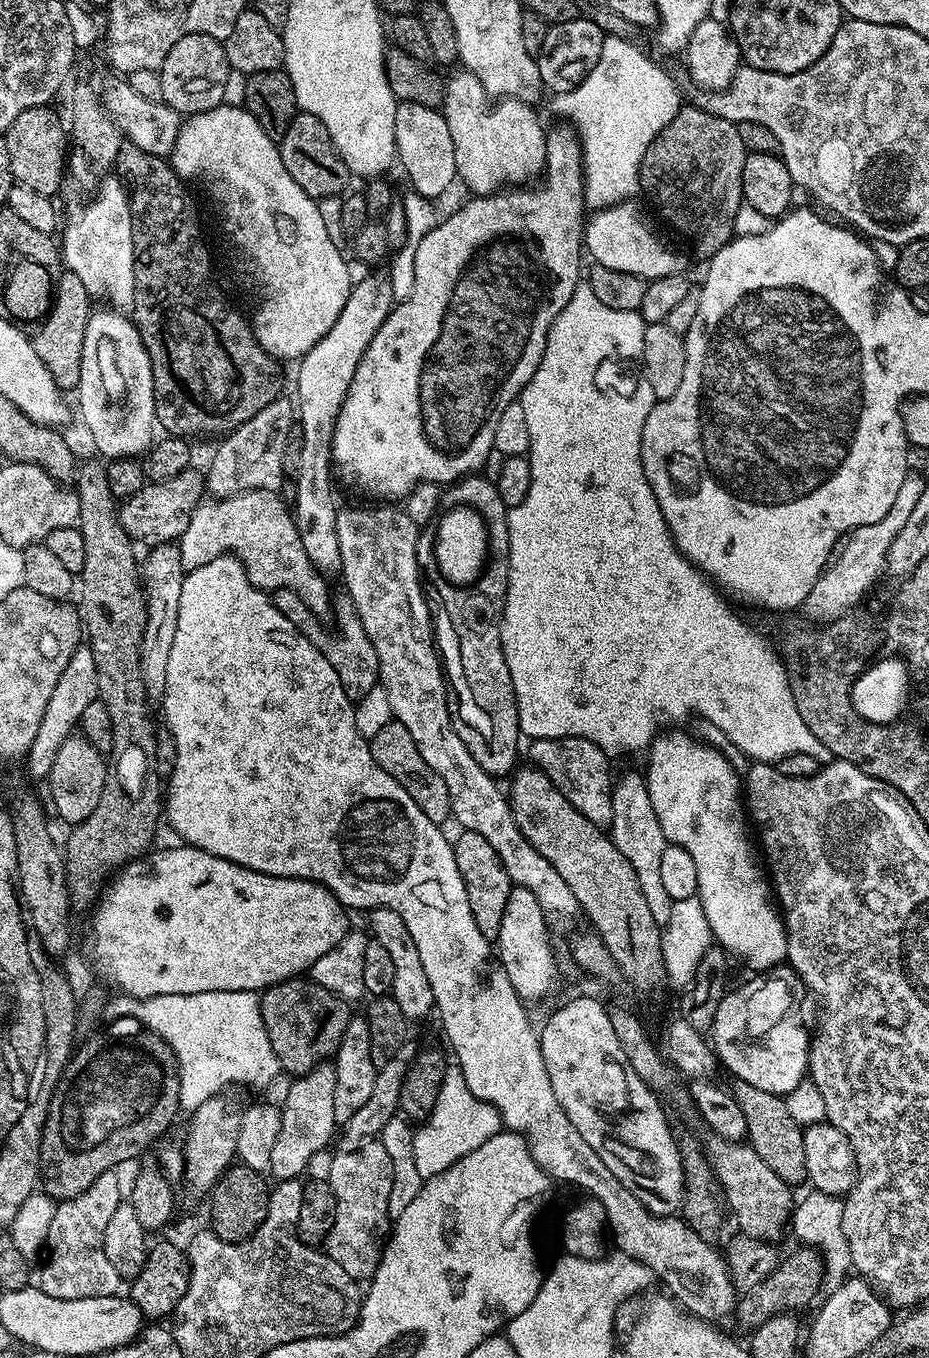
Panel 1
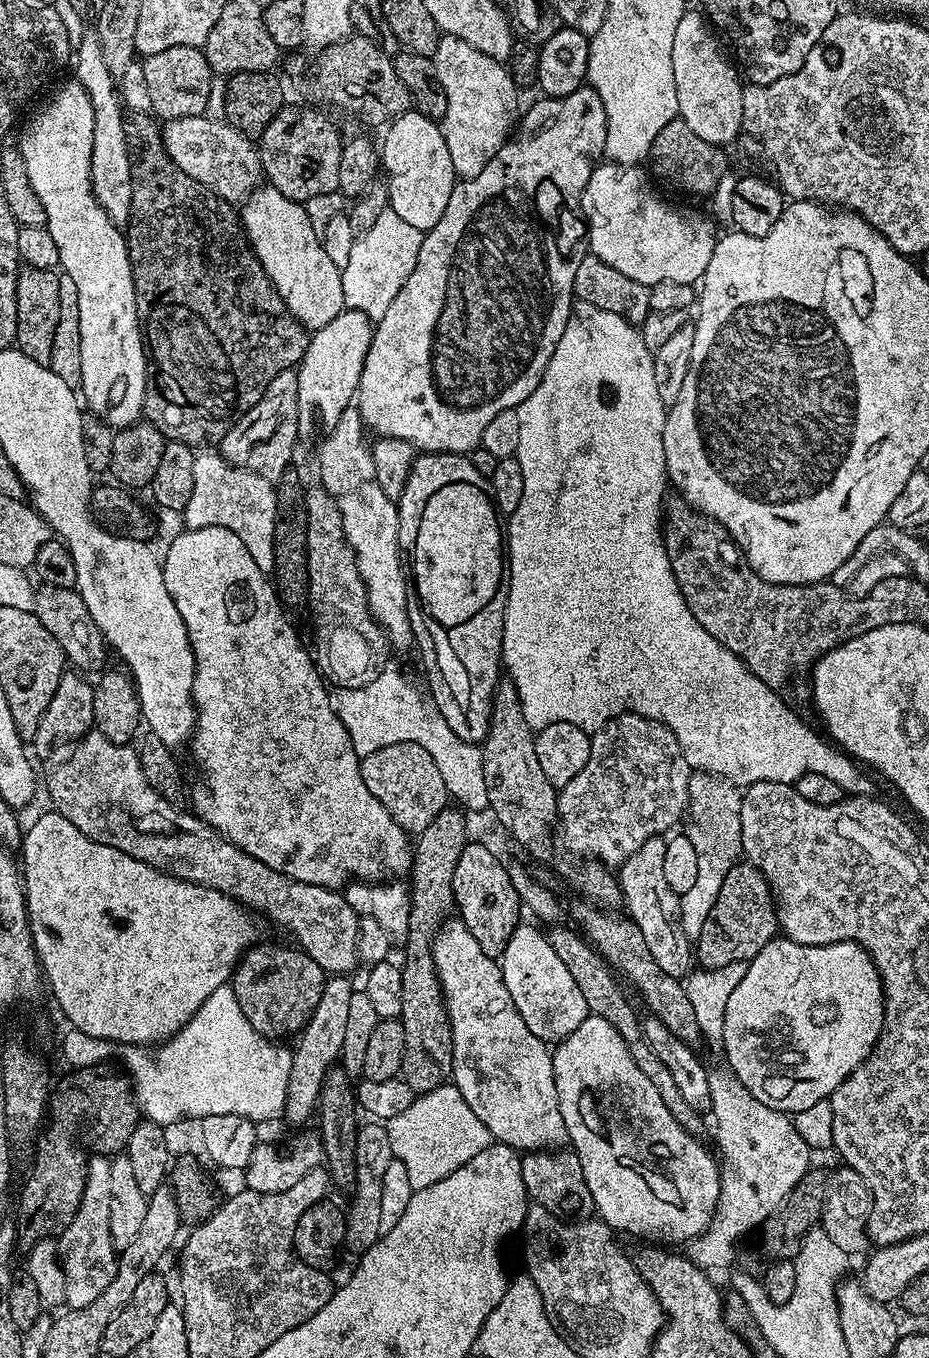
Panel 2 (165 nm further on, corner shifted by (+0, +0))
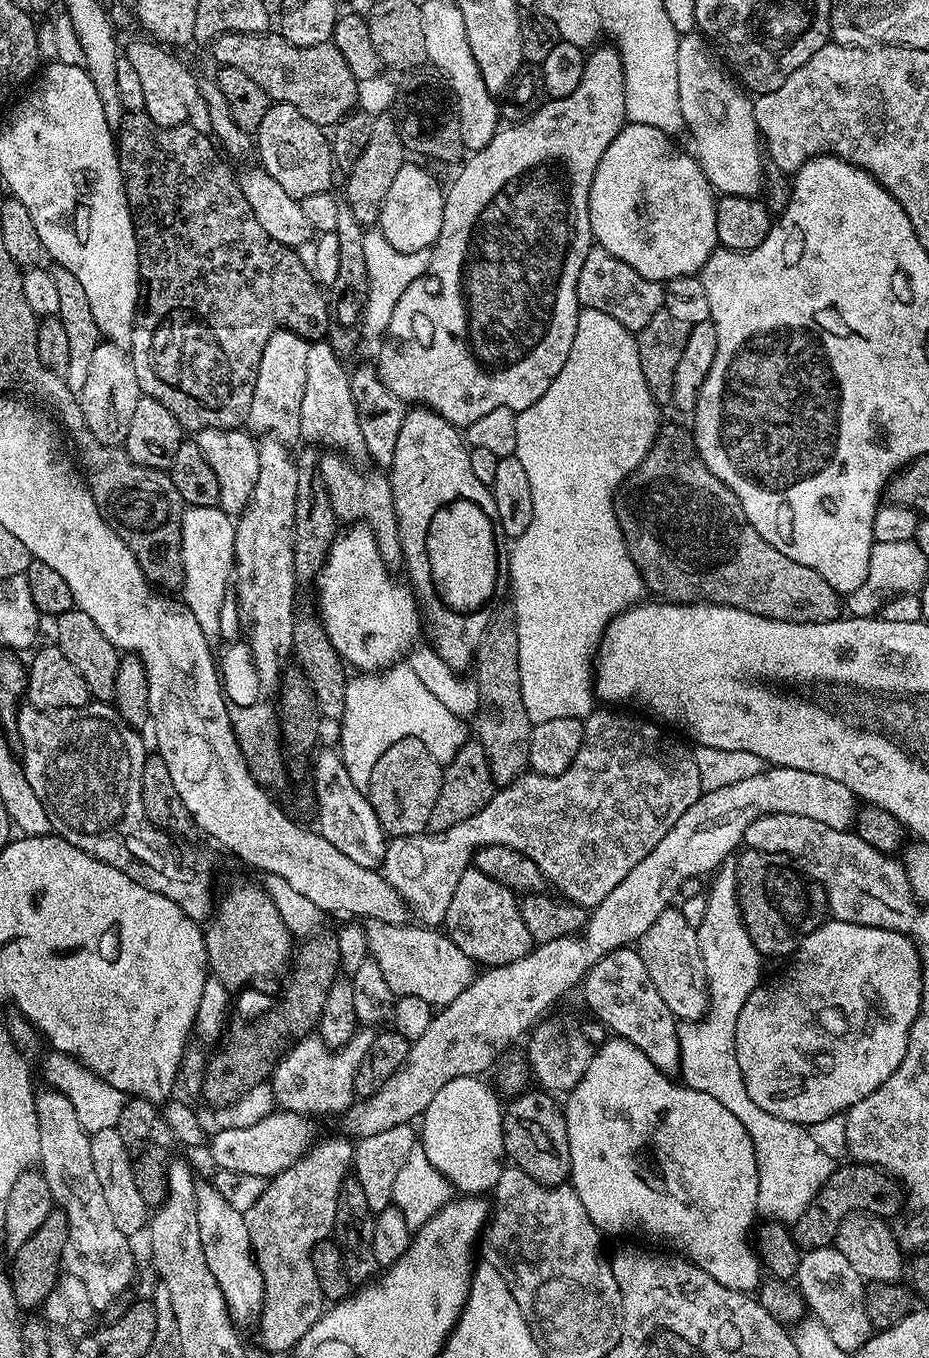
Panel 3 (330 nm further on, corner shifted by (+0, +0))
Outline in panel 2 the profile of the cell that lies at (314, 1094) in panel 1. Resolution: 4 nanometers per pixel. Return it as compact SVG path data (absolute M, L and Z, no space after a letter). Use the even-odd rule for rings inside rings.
M336 974L325 979L322 998L318 998L318 1006L314 1006L314 1014L308 1019L308 1025L299 1033L292 1053L293 1068L290 1070L289 1088L286 1094L283 1119L292 1124L304 1124L313 1119L317 1111L319 1094L323 1088L323 1080L327 1072L339 1061L342 1041L346 1038L346 1022L348 1007L354 991L354 985L344 974Z

